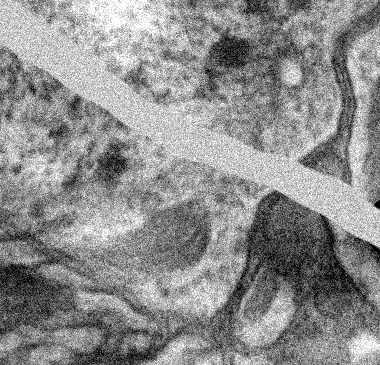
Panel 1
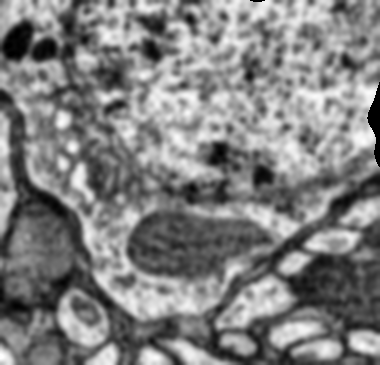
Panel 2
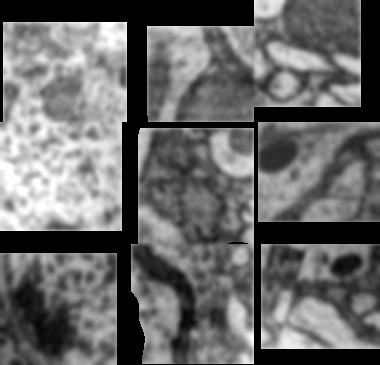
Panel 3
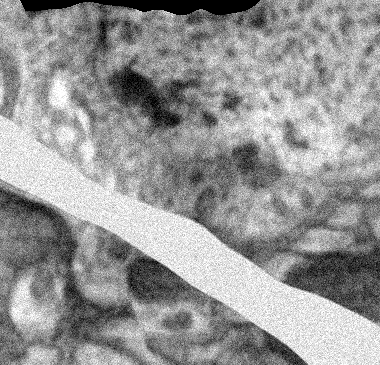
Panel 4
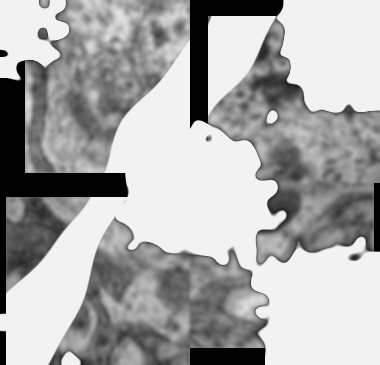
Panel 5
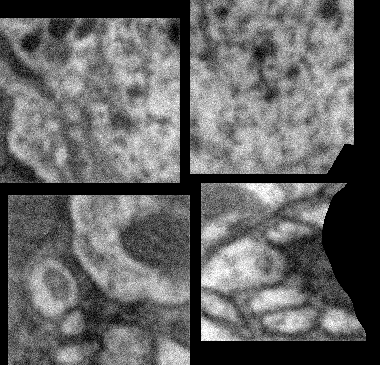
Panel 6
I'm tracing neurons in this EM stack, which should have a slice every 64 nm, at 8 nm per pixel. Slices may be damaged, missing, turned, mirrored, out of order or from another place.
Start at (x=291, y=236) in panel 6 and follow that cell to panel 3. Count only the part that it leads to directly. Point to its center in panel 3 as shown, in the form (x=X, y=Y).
(x=266, y=1)

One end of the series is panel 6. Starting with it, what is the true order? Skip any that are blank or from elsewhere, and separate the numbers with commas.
6, 2, 1, 4, 3, 5

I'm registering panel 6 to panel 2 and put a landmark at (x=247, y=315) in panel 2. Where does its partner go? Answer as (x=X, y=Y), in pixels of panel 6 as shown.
(x=218, y=275)

